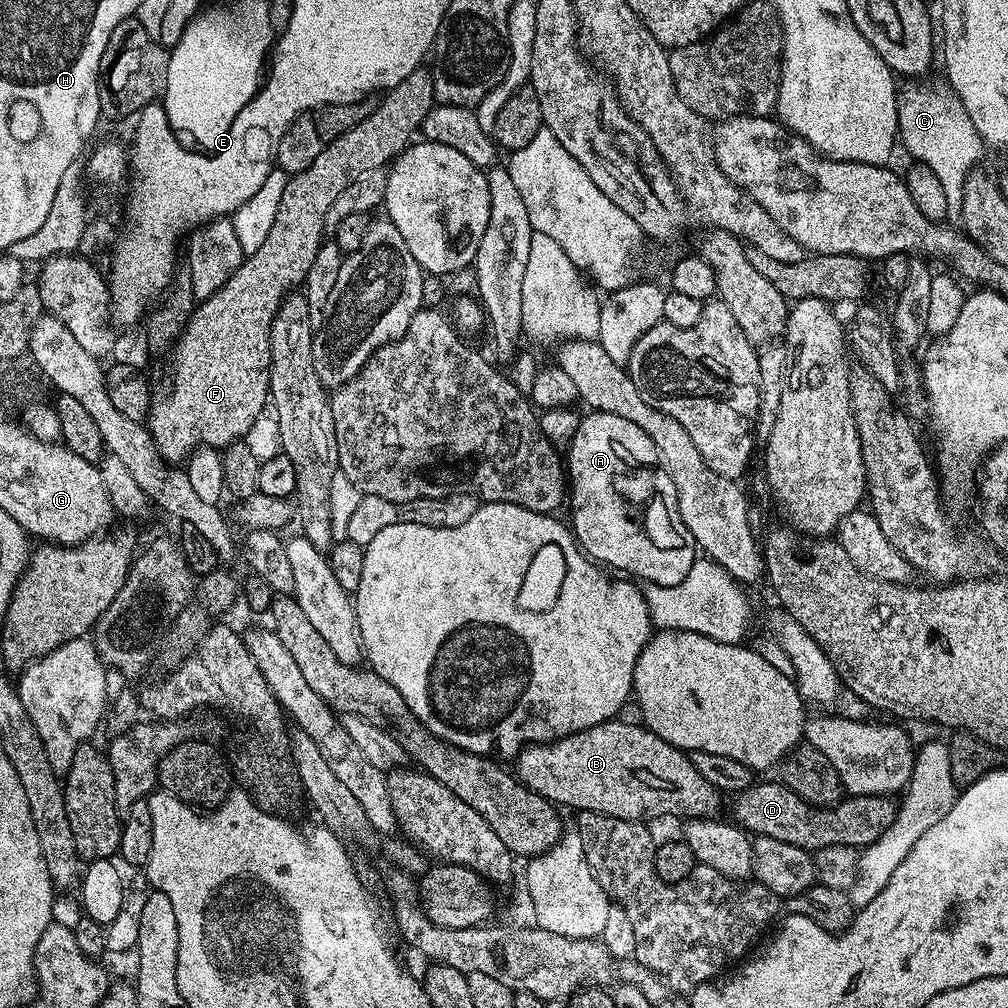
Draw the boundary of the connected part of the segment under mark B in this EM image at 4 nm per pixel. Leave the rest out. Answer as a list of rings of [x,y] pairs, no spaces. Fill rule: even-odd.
[[[624,718],[607,720],[581,732],[564,736],[550,744],[529,744],[514,757],[514,775],[531,792],[537,792],[551,804],[576,808],[577,813],[597,812],[610,818],[653,822],[663,816],[683,818],[712,818],[720,808],[721,793],[694,770],[689,753],[670,746],[643,723],[627,724]]]

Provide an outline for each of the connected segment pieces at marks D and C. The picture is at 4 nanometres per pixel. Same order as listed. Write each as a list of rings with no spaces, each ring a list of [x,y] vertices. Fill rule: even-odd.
[[[754,782],[744,792],[735,793],[731,819],[749,834],[778,838],[790,846],[815,850],[822,846],[850,846],[862,850],[873,844],[894,822],[897,801],[892,796],[848,796],[830,808],[815,808],[783,782],[760,784]]]
[[[936,86],[908,87],[900,96],[894,120],[898,122],[900,140],[911,159],[928,166],[937,175],[945,191],[947,223],[959,225],[965,179],[986,151],[985,142],[975,129],[974,122],[970,121],[970,116],[954,92],[940,90]]]

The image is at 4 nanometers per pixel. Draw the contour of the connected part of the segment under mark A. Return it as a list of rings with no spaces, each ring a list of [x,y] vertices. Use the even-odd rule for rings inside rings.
[[[603,414],[585,415],[574,434],[574,438],[568,443],[566,449],[566,484],[569,489],[576,488],[576,497],[572,500],[572,508],[576,511],[576,521],[571,521],[570,527],[573,536],[576,538],[576,543],[580,545],[581,549],[591,559],[599,562],[601,565],[607,566],[609,569],[617,568],[617,570],[612,570],[620,574],[627,574],[640,582],[657,584],[658,586],[678,586],[678,582],[682,582],[682,578],[686,578],[686,574],[690,574],[690,566],[694,566],[694,562],[698,559],[698,549],[696,540],[690,534],[690,530],[686,530],[686,522],[680,520],[678,498],[673,493],[670,474],[664,471],[663,467],[657,466],[657,464],[658,457],[654,442],[650,442],[648,435],[645,432],[640,432],[638,426],[625,424],[624,420],[617,416],[606,416]]]

